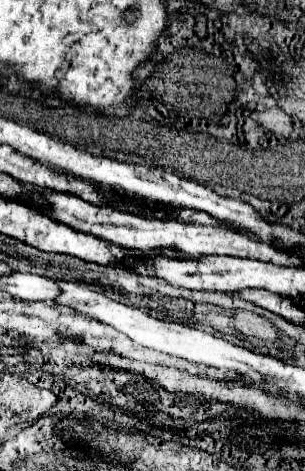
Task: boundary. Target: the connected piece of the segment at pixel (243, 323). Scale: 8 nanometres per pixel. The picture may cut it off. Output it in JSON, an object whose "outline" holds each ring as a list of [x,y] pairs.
{"outline":[[[239,311],[239,313],[233,315],[233,319],[235,319],[237,331],[247,335],[247,337],[255,337],[255,339],[261,339],[261,341],[277,341],[281,337],[279,329],[271,321],[259,317],[255,313]]]}

